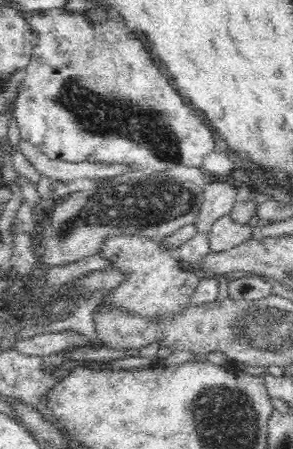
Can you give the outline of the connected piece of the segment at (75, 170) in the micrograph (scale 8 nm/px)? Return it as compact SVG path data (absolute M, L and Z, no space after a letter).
M22 142L22 153L30 164L40 173L51 180L69 184L78 179L100 180L114 178L137 171L137 168L128 164L103 164L102 162L65 162L59 159L51 159L30 142Z

